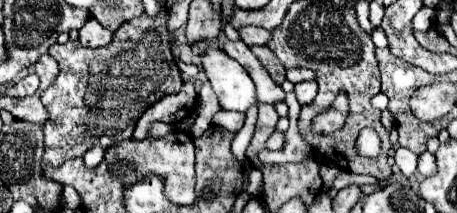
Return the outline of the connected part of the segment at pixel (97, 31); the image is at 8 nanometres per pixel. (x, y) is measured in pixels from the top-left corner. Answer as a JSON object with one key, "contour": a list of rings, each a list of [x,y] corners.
{"contour":[[[88,19],[78,33],[80,33],[78,41],[82,47],[102,47],[112,41],[112,33],[104,29],[96,19]]]}

